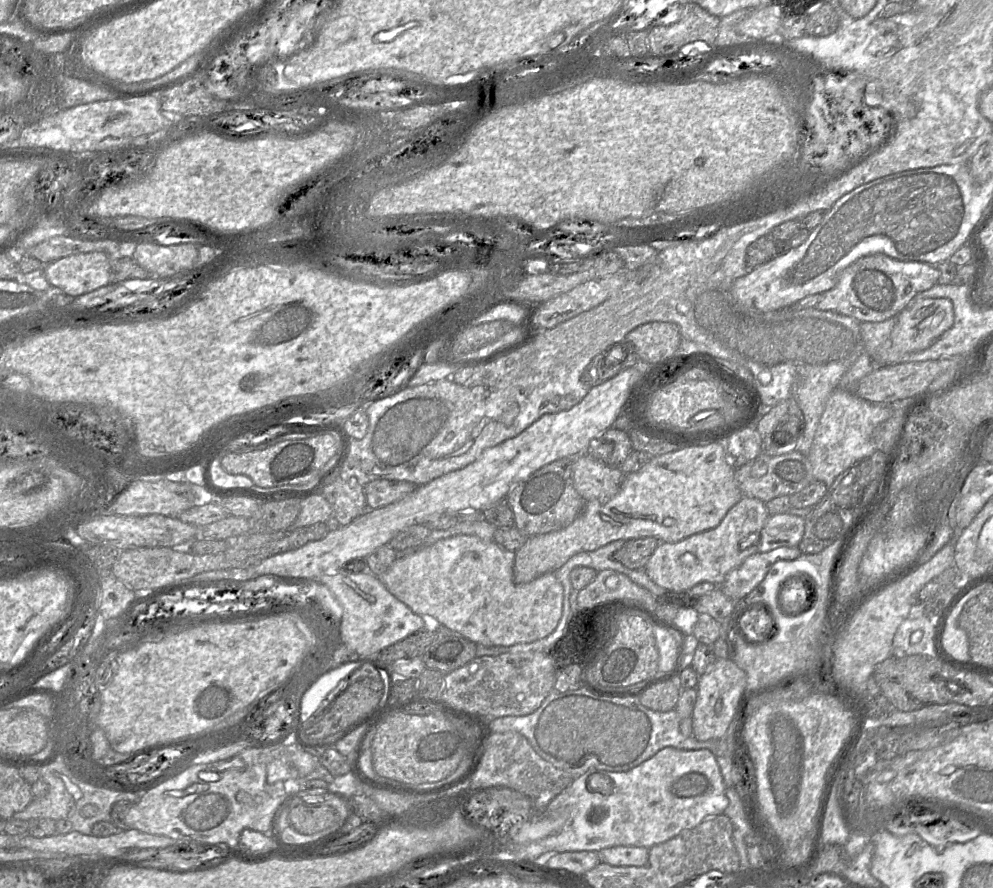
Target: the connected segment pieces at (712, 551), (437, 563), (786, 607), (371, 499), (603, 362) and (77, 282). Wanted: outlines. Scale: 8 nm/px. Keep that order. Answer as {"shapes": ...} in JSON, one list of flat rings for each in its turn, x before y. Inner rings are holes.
{"shapes":[[[743,497,727,512,717,527,679,542,661,542,644,570,653,582,673,592,687,592,701,582,720,585,729,572,759,552,760,532,769,516,766,503,756,498]],[[458,535,439,540,408,557,396,559,378,578,414,613,433,617,441,625,476,644,511,646,535,642,550,635,561,619,564,598,564,588,554,573,546,573,525,584,516,584,514,562,515,552,503,549,495,542,486,542,472,535]],[[808,575,793,576,780,592,780,606,787,616,796,616,812,608,814,601,813,588]],[[374,480,364,486,367,507,378,509,412,493,418,486,405,481]],[[625,341,617,343,593,358,581,375,581,381,594,387,616,376,624,369,634,367,639,360,634,346],[620,347,625,347,625,360]],[[103,252,67,256,46,264,44,273,53,291,73,297,110,284,111,258]]]}

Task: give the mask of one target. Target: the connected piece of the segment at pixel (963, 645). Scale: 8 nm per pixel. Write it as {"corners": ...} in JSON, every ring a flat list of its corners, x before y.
{"corners":[[958,602,947,618,942,636,945,652,956,660,969,660,969,642,966,632,959,624,959,616,965,607,965,602]]}

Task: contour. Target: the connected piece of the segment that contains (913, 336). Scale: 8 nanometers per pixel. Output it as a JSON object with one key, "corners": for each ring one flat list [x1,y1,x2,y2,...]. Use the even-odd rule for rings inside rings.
{"corners":[[927,298,897,315,890,340,901,351,922,351,933,345,953,323,954,309,949,299]]}

